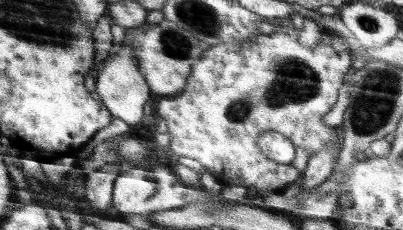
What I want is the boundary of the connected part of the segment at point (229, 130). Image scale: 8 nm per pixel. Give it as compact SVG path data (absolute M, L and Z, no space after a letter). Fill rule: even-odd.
M290 19L276 20L275 25L276 32L262 34L254 38L254 42L218 44L206 49L205 55L193 67L183 96L165 100L158 98L154 103L157 113L168 126L167 133L171 136L169 147L175 155L197 160L226 186L242 184L260 194L266 190L281 191L290 182L298 180L300 172L291 164L282 165L270 160L258 148L258 138L266 131L281 132L304 149L309 157L326 145L335 145L337 134L333 132L334 128L322 124L322 116L326 116L336 104L342 78L350 70L348 50L336 52L327 31L314 48L308 48L298 42L299 32Z

